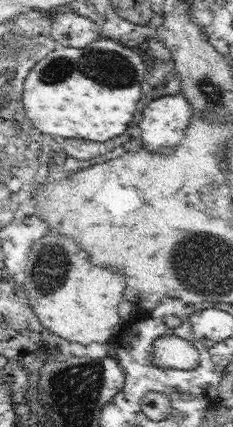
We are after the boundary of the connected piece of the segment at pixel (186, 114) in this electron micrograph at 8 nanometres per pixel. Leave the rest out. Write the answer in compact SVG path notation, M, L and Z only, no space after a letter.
M183 94L161 96L141 108L143 148L170 155L172 149L185 137L190 122L191 103Z

